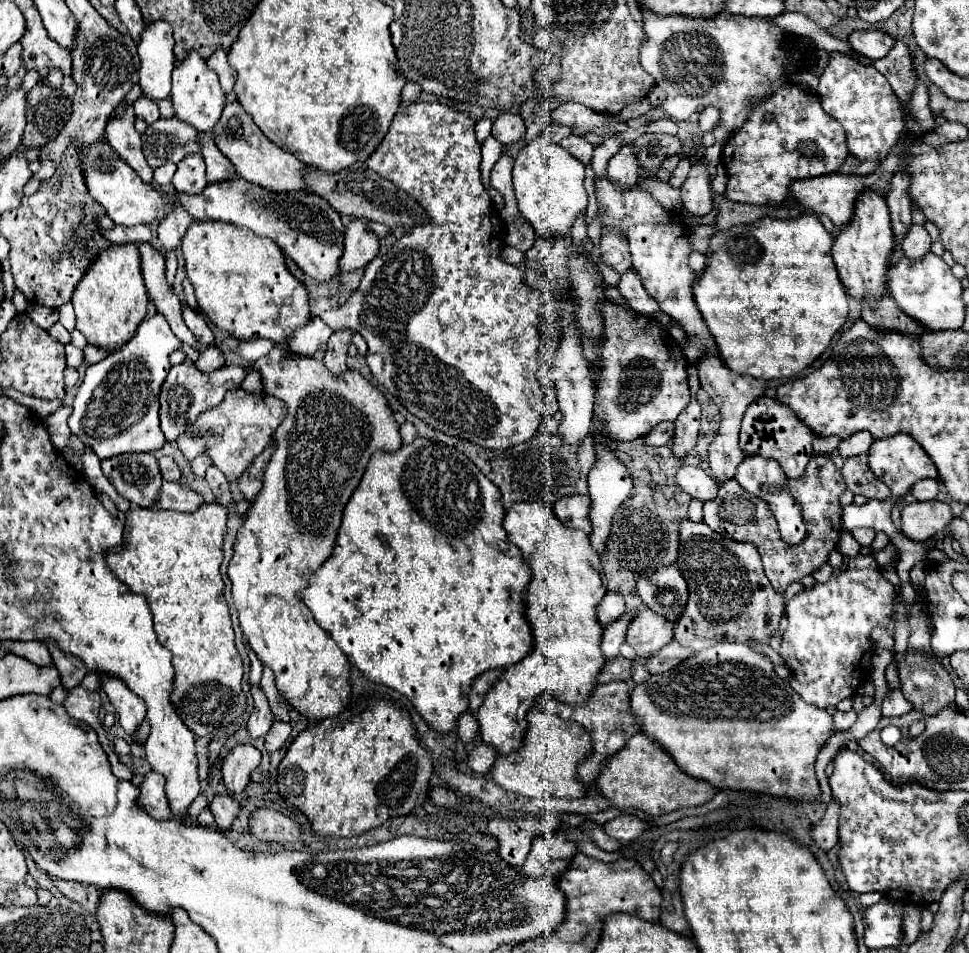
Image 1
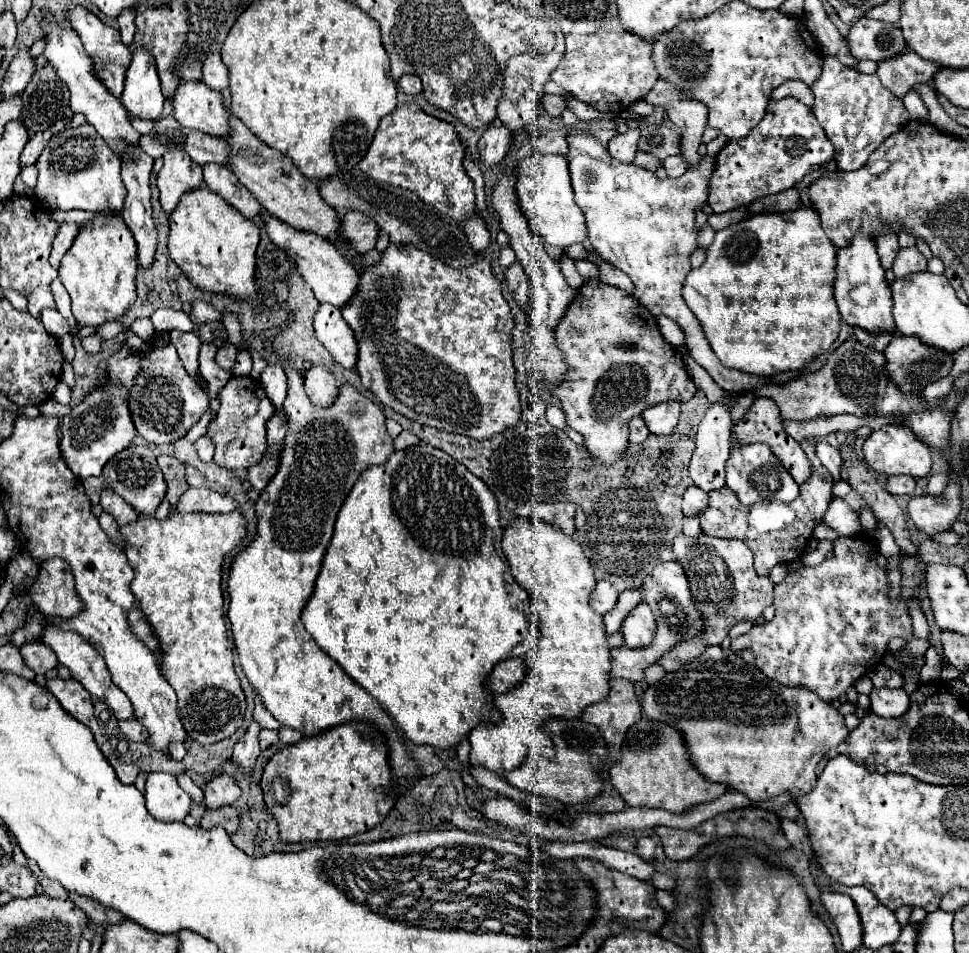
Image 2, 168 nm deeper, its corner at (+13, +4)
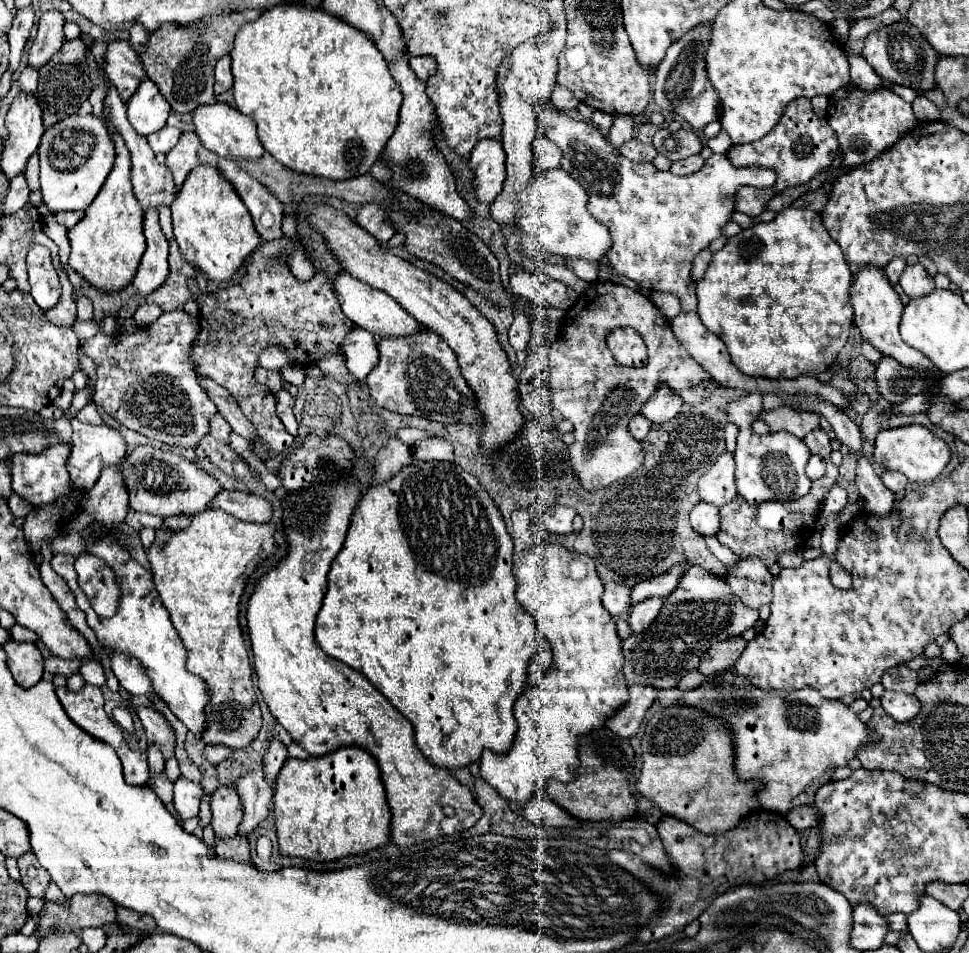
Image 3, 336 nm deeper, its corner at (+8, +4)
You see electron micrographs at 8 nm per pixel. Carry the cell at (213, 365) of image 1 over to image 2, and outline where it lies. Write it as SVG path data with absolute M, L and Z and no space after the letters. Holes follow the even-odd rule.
M226 343L226 345L222 345L222 347L218 349L218 353L216 353L216 363L218 363L222 369L226 369L228 373L232 373L234 361L236 361L236 353L238 353L238 349L236 349L232 343Z

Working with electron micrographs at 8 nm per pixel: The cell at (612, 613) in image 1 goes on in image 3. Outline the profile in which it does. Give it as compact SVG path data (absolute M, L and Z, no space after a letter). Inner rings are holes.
M605 583L605 591L603 591L603 607L613 615L619 617L629 609L629 599L631 599L631 589L627 589L625 585L615 585L615 583Z

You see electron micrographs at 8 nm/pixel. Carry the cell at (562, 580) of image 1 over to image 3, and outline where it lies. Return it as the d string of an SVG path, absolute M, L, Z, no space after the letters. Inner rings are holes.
M541 541L519 557L519 563L515 565L515 579L517 579L515 597L527 611L531 611L539 633L543 633L549 639L553 651L553 665L543 675L543 681L539 681L531 689L525 689L515 701L515 719L519 723L519 729L511 749L505 751L503 755L495 751L483 751L483 757L479 759L479 771L481 777L491 787L495 787L501 797L521 805L529 801L531 795L539 791L547 779L557 781L575 779L575 769L579 765L575 745L579 733L599 729L611 713L625 705L629 695L621 671L623 669L621 639L617 637L615 631L615 619L601 605L603 583L595 571L593 559L589 555L569 551L559 543Z

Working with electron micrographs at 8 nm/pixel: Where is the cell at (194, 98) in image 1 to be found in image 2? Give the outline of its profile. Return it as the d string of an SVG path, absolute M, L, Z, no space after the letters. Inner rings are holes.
M202 81L182 83L172 97L172 105L174 117L182 127L224 139L228 137L230 113L222 103L222 95Z

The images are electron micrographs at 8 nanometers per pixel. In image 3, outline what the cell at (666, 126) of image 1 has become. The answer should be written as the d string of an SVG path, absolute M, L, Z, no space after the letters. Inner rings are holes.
M615 115L613 127L609 131L609 143L619 149L623 143L633 139L633 119L627 115Z

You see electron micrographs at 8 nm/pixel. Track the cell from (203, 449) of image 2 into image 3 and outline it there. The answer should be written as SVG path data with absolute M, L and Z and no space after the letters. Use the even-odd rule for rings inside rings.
M215 413L215 417L211 417L211 431L209 431L209 435L219 439L221 443L225 443L229 433L231 433L231 427L227 425L227 421L223 421L223 417L219 417L219 413Z

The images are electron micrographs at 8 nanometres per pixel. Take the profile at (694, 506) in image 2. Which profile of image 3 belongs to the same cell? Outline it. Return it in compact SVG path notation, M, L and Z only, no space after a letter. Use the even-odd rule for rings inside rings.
M699 501L697 505L693 505L693 509L689 511L689 519L691 527L701 535L717 535L719 531L719 511L707 501Z

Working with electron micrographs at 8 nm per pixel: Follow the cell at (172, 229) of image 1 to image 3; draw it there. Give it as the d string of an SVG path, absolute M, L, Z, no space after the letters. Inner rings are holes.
M183 133L179 143L167 153L167 167L173 173L175 179L175 187L181 187L183 181L187 179L189 171L197 165L217 165L219 157L215 153L211 153L209 149L205 149L199 141L199 137L195 137L195 133Z

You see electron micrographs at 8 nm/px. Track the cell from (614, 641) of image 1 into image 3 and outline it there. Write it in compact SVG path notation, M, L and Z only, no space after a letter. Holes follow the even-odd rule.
M679 565L671 571L667 571L665 575L659 575L659 577L653 577L653 579L647 579L647 581L641 581L639 585L635 585L631 589L631 607L635 607L637 603L641 603L643 599L647 597L667 597L675 585L679 583L679 577L683 575L683 569L687 569L689 565Z

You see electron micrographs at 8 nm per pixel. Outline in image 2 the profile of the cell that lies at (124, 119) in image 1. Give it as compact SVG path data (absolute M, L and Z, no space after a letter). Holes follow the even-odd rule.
M130 147L128 153L132 155L132 159L122 161L122 181L126 187L126 205L122 209L122 219L138 243L140 267L146 269L154 263L154 253L156 253L156 245L158 245L156 225L152 219L152 203L150 203L150 169L152 169L154 161L148 155L144 155L144 151L140 147Z

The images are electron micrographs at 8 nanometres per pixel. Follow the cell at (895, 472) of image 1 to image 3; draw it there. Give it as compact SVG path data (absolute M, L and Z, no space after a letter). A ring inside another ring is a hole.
M907 425L907 427L879 431L875 439L875 461L885 469L903 473L909 481L915 481L915 483L927 483L927 481L931 483L933 479L937 479L945 469L945 465L949 463L949 457L951 457L951 451L947 443L941 441L923 425Z

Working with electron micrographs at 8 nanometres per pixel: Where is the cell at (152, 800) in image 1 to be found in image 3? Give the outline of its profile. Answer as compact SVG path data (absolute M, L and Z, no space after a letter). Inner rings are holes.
M179 777L173 783L173 807L177 809L179 817L191 819L199 813L199 801L201 801L203 789L191 781L187 781L185 777Z

